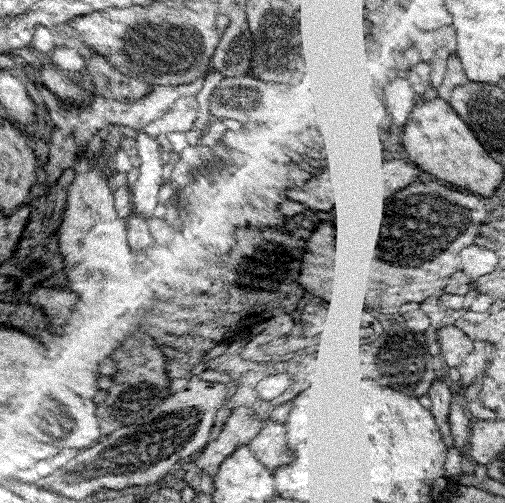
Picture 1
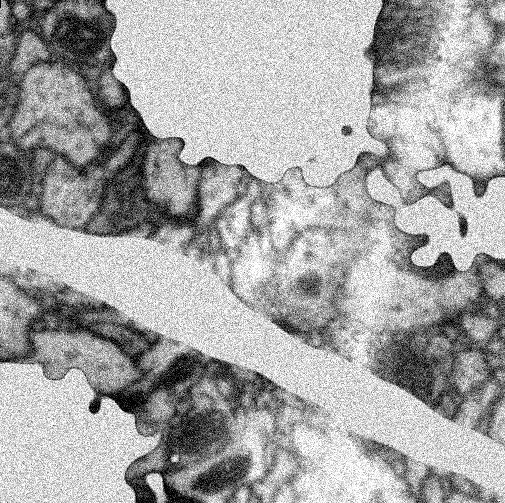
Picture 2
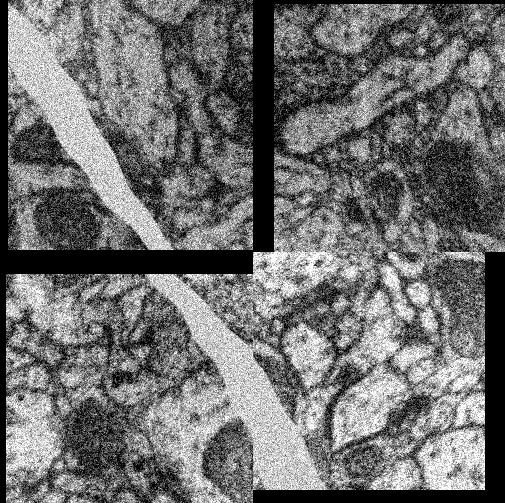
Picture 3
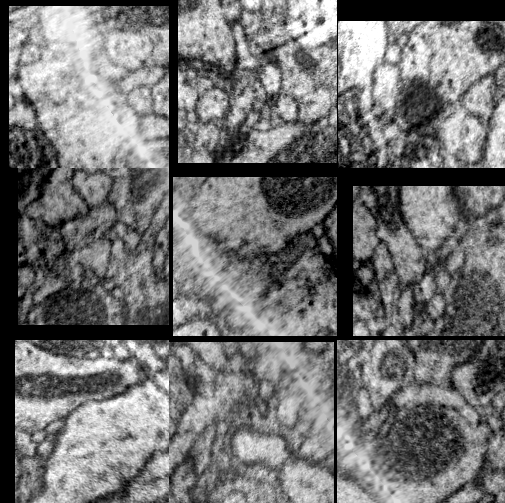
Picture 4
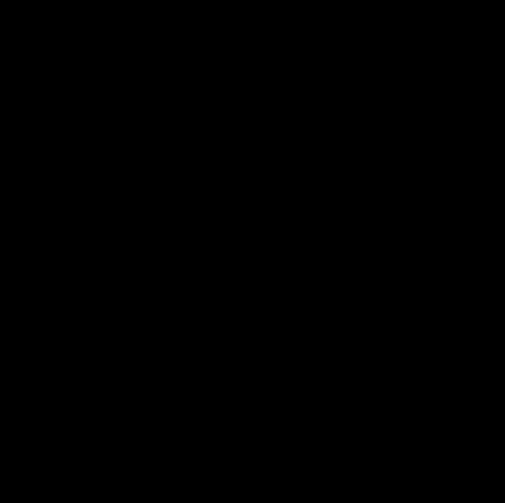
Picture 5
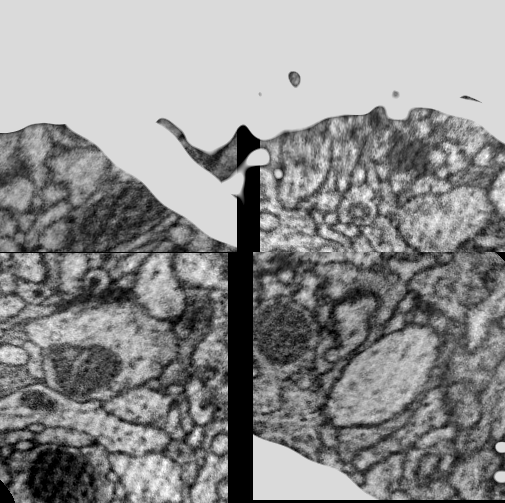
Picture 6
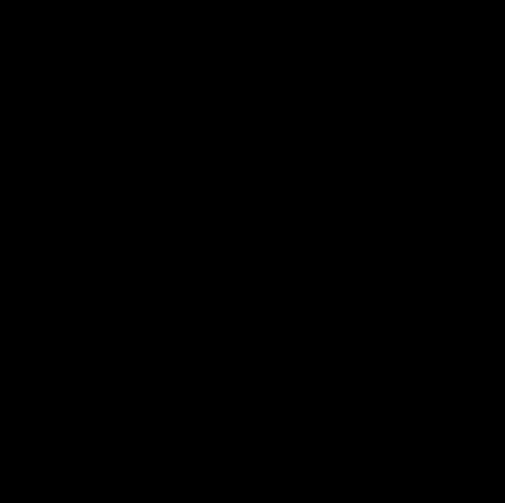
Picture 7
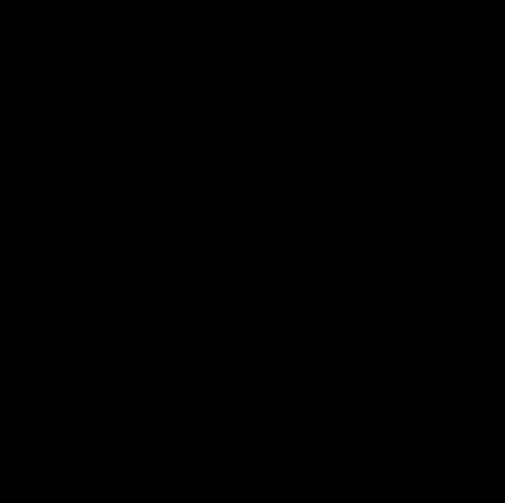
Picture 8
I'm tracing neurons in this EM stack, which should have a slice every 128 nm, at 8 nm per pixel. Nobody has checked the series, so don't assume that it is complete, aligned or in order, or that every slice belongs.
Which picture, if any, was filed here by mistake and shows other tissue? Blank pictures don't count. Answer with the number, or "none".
none

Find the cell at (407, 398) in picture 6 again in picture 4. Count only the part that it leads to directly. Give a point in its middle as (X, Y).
(107, 433)

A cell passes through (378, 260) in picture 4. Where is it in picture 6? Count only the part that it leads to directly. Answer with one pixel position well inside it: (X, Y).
(171, 423)

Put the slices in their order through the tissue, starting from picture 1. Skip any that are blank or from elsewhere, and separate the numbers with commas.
1, 2, 3, 4, 6

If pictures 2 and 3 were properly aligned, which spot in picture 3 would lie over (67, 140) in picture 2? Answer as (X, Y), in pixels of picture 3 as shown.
(333, 13)

